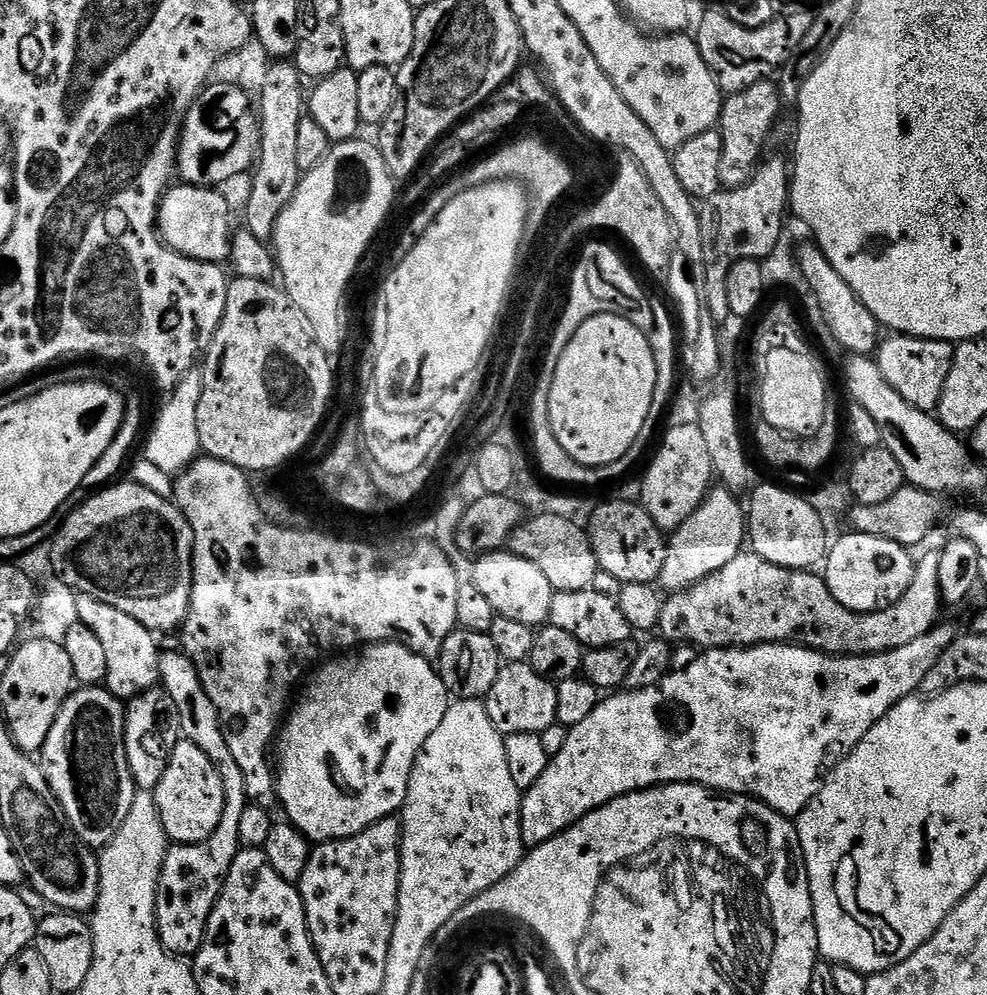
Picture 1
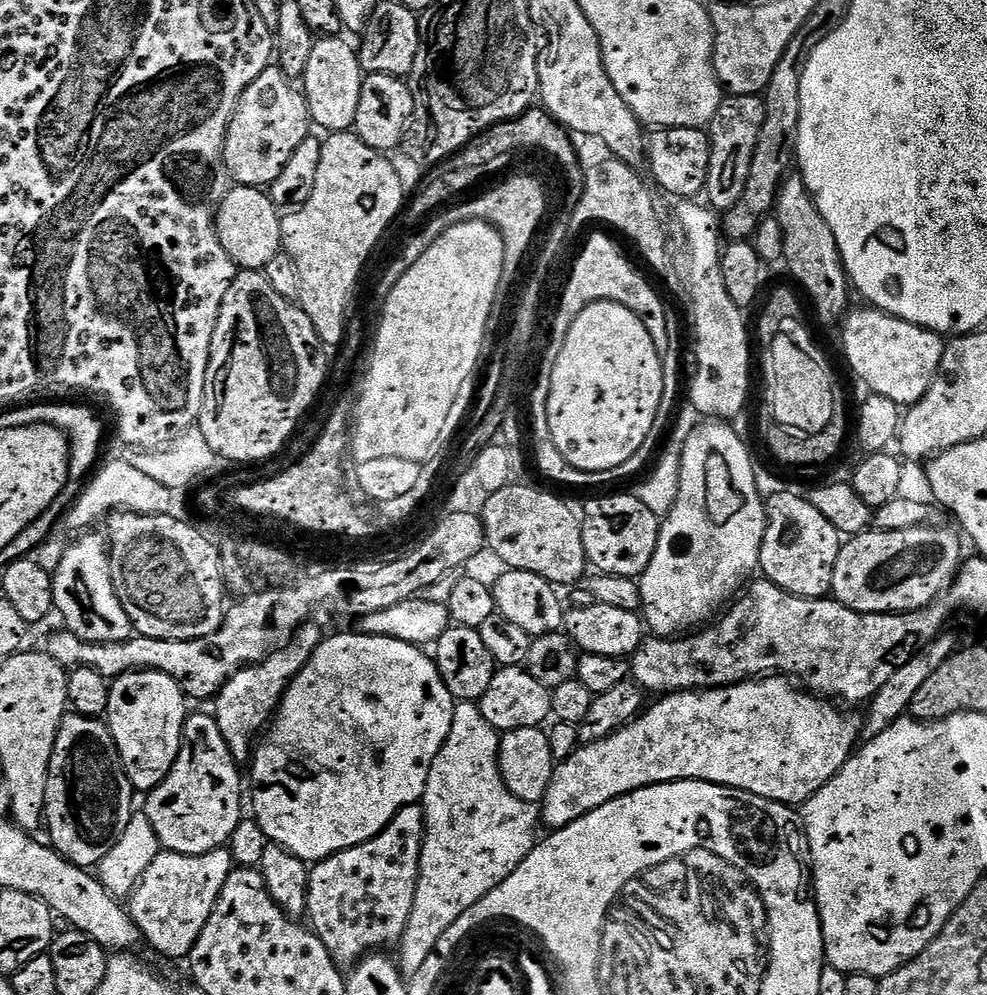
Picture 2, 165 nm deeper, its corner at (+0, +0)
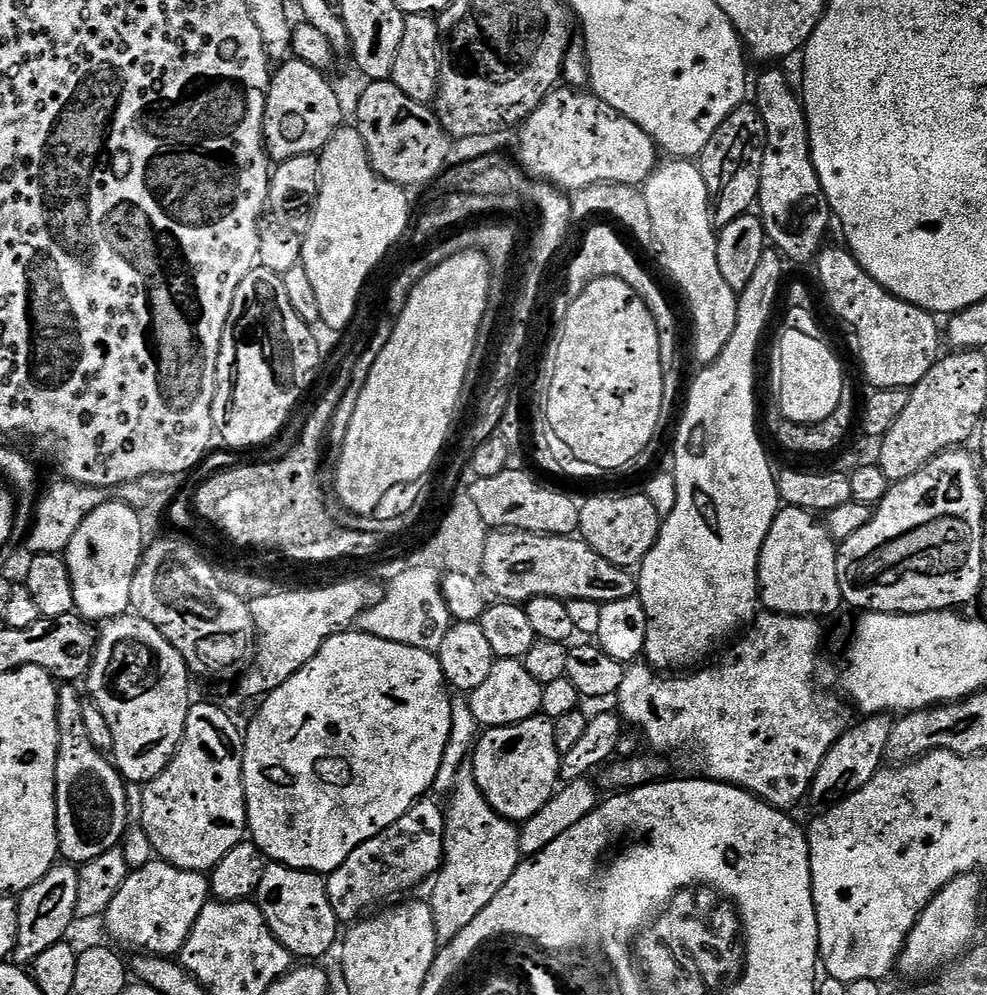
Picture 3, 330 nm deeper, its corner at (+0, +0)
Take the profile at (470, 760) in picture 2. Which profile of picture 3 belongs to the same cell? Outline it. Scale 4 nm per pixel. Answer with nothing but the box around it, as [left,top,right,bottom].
[430,770,522,942]

